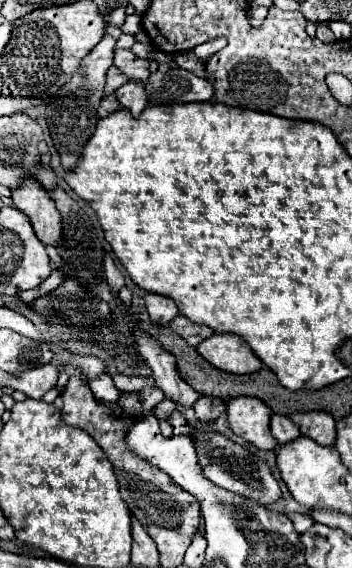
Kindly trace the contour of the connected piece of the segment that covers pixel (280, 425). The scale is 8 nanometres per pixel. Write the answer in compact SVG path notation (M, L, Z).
M272 415L270 429L272 429L272 435L276 437L276 441L280 445L286 445L286 443L296 441L300 437L300 429L284 415Z

